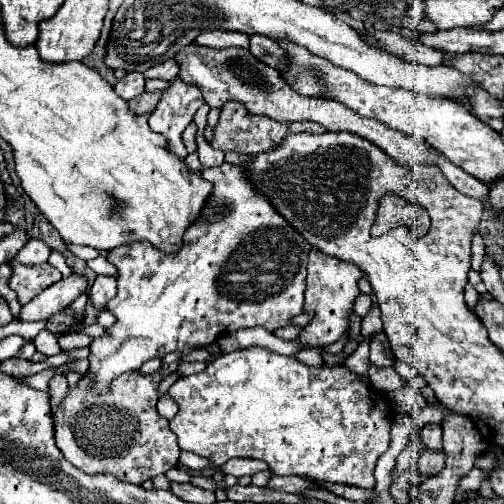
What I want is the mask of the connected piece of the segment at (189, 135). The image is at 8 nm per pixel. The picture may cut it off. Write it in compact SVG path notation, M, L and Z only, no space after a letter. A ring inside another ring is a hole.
M192 121L192 123L186 127L186 131L182 133L182 137L184 137L184 145L186 145L188 153L192 153L192 151L196 149L196 131L198 131L198 127L196 127L196 123Z

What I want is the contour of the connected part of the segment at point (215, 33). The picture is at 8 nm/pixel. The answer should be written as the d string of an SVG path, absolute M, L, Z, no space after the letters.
M204 30L200 32L194 41L198 45L214 49L227 47L249 48L250 37L244 33L236 31Z

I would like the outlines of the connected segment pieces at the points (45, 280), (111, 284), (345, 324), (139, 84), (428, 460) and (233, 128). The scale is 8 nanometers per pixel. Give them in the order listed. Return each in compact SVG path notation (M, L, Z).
M12 259L10 267L12 267L12 275L10 275L8 285L12 291L16 291L18 301L22 305L26 305L32 297L36 297L46 287L50 287L62 279L62 273L48 263L24 265L18 259Z
M98 275L96 281L94 281L94 285L90 287L88 301L90 301L98 311L104 311L106 305L108 305L108 301L112 299L112 295L116 295L116 279Z
M318 249L310 251L304 311L314 313L314 319L310 321L310 325L304 327L304 331L298 337L298 341L304 347L324 347L324 345L336 343L348 331L348 327L350 327L348 315L352 313L352 303L354 303L356 295L360 293L360 289L358 289L360 277L364 277L364 271L360 267L356 267L354 263L324 255Z
M128 73L122 81L118 81L114 85L114 91L124 99L124 101L130 101L138 95L142 95L146 89L144 89L144 75L142 73Z
M424 449L420 453L420 463L418 463L418 469L426 471L426 473L438 473L440 469L444 467L444 451L438 449L438 451L430 451L430 449Z
M228 101L222 107L222 113L220 113L220 119L214 127L214 137L212 137L210 145L220 149L220 151L238 151L238 153L256 155L256 153L262 153L262 151L270 151L272 147L278 147L282 143L282 139L286 139L292 133L302 133L302 131L306 131L306 133L324 133L326 127L322 127L318 123L312 123L312 121L278 123L274 119L268 119L268 117L250 115L248 109L238 101Z

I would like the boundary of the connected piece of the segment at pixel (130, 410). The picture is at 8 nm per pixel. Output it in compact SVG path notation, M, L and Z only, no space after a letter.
M78 359L50 367L36 375L24 377L22 383L48 393L49 381L56 373L72 370L83 375L76 387L68 389L68 395L58 403L54 413L54 431L56 445L64 453L64 457L78 469L88 475L96 473L112 473L118 479L128 479L134 485L142 485L142 481L164 475L178 463L180 449L176 443L176 435L172 435L168 427L168 419L160 417L156 411L158 401L158 385L162 379L174 371L178 371L180 363L162 365L152 375L142 375L140 371L126 372L116 377L110 385L110 393L94 393L92 379L88 375L89 361Z

